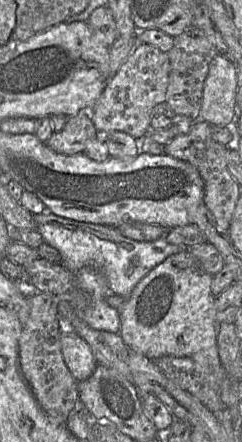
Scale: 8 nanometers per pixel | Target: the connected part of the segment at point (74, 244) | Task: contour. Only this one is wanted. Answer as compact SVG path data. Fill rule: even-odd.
M50 213L32 215L36 231L42 236L44 243L54 247L61 256L61 264L72 273L81 268L94 268L102 273L108 282L109 293L126 299L138 284L153 268L162 263L167 257L180 251L187 251L196 260L198 267L210 274L215 275L224 264L218 250L210 243L204 242L199 245L179 246L169 244L165 237L155 241L142 242L122 236L118 229L106 225L74 221ZM123 244L129 244L132 249L128 250Z

